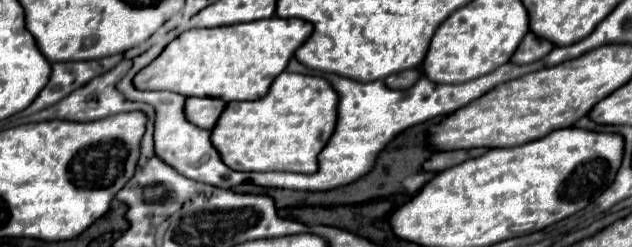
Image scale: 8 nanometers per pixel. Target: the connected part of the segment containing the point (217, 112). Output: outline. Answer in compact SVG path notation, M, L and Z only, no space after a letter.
M200 97L186 99L186 117L202 129L212 129L218 123L224 109L226 101L222 99L200 99Z

